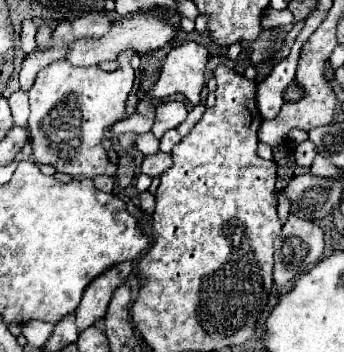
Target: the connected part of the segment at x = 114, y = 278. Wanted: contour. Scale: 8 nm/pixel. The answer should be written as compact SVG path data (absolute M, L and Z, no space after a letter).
M120 262L112 268L108 268L106 272L102 272L100 276L96 276L88 284L88 288L82 294L82 302L76 310L78 332L96 324L100 318L104 318L112 292L126 280L130 270L132 270L132 262Z

